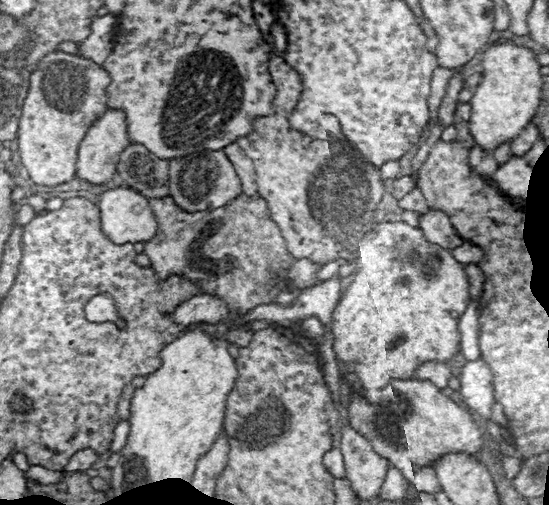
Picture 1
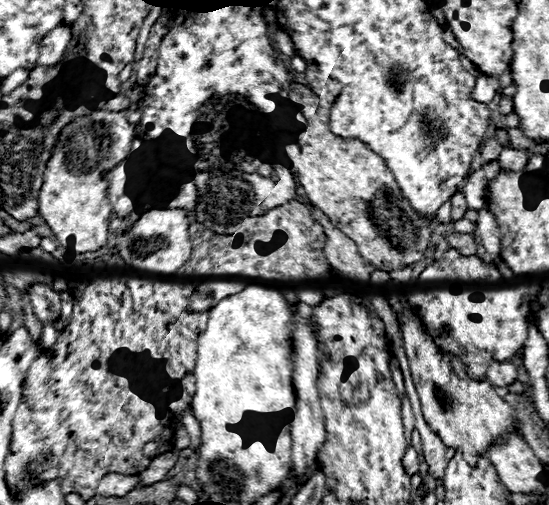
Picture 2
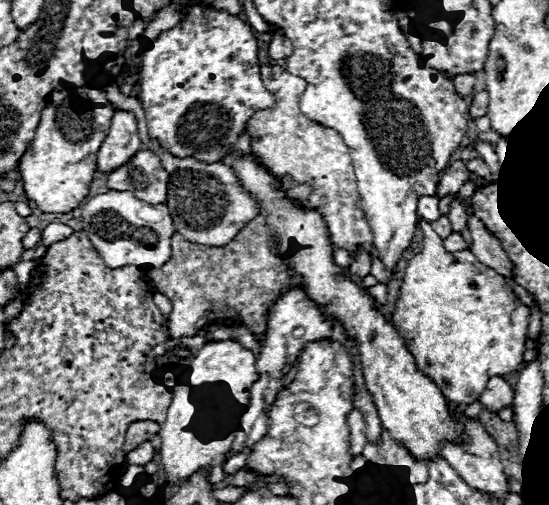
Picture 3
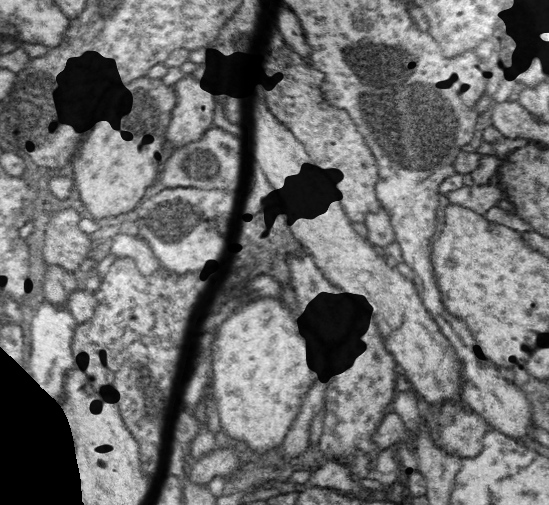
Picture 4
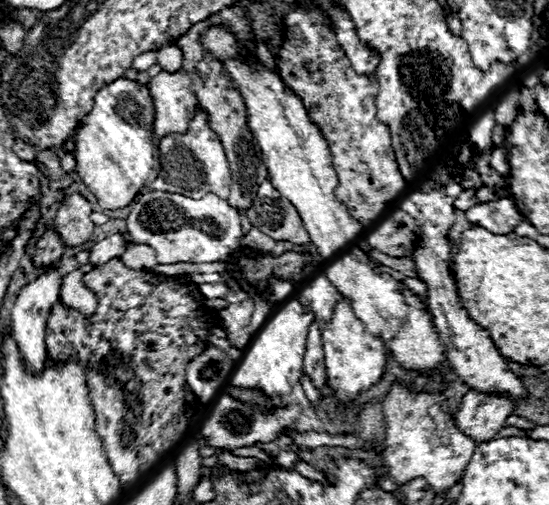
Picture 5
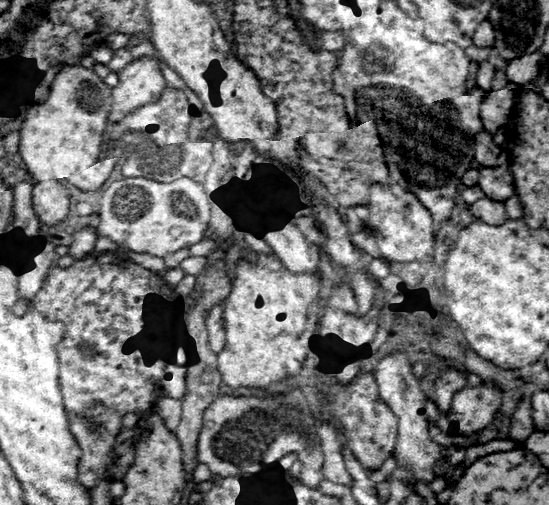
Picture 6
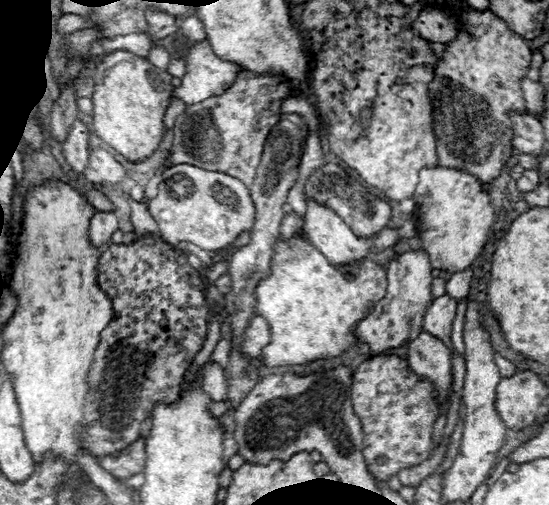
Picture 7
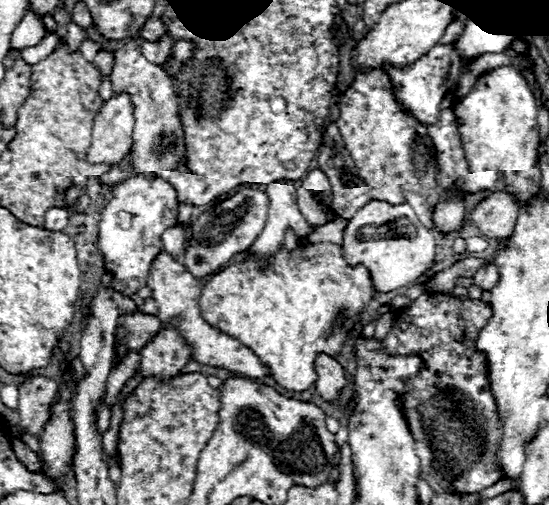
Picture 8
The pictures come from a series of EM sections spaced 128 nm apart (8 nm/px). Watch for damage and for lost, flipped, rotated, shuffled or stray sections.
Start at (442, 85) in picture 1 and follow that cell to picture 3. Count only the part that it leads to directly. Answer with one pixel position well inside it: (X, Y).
(464, 84)

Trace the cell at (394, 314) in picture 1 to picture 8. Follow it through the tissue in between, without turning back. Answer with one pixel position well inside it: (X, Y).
(17, 286)

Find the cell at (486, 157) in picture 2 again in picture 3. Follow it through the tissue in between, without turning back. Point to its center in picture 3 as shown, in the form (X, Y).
(452, 182)

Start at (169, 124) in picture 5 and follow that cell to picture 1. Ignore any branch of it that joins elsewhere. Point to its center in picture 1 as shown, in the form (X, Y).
(99, 153)

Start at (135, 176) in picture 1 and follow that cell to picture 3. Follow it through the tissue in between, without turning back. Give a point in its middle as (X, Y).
(143, 177)

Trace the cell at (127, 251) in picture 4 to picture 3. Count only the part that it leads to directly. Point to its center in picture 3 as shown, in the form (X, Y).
(55, 233)

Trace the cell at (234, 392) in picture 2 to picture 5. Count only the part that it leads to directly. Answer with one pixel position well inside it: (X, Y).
(264, 352)

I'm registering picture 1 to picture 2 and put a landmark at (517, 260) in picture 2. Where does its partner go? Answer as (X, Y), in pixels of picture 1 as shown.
(465, 230)

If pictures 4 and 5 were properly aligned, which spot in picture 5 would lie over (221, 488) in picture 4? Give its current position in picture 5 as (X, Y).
(209, 445)

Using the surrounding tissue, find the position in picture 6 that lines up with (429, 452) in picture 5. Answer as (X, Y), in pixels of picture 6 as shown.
(417, 457)

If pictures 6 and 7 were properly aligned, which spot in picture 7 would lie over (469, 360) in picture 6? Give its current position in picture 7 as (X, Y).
(503, 363)

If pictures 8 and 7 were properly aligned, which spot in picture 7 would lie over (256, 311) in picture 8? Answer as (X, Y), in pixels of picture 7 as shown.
(338, 290)

